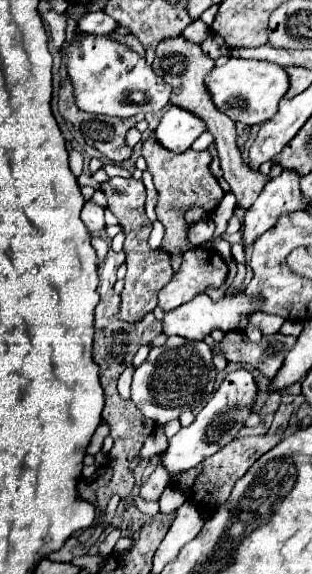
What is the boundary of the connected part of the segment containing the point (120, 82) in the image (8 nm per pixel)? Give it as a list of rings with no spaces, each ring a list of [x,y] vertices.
[[[75,35],[69,47],[67,71],[75,87],[77,107],[89,113],[111,117],[157,113],[163,111],[171,99],[171,85],[157,77],[145,59],[105,35]]]

